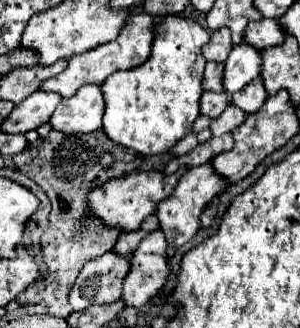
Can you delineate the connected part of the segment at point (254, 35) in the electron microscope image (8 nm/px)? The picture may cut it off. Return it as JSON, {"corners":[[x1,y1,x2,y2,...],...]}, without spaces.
{"corners":[[261,19,261,21,251,21,245,29,245,43,257,47,257,49,267,49,273,45,283,43,283,27,275,19]]}

